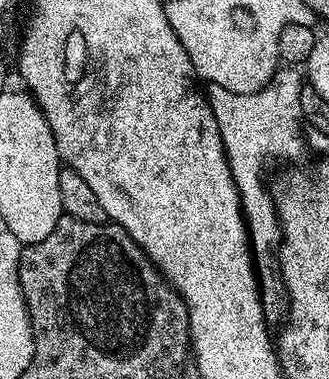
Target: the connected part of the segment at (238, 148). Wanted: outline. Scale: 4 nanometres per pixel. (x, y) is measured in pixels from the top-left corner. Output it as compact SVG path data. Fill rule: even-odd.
M280 65L272 75L272 80L254 93L230 93L230 89L222 89L222 85L217 83L209 83L206 87L206 98L214 113L214 121L218 121L218 133L222 137L226 161L240 194L244 220L248 222L248 240L252 242L252 253L259 263L264 313L272 321L276 321L276 318L279 320L282 315L282 284L273 267L273 256L271 259L268 254L271 251L273 254L274 249L280 246L280 225L266 179L264 183L264 170L271 159L296 159L304 151L304 139L300 136L304 117L300 88L305 83L305 76L299 66Z

